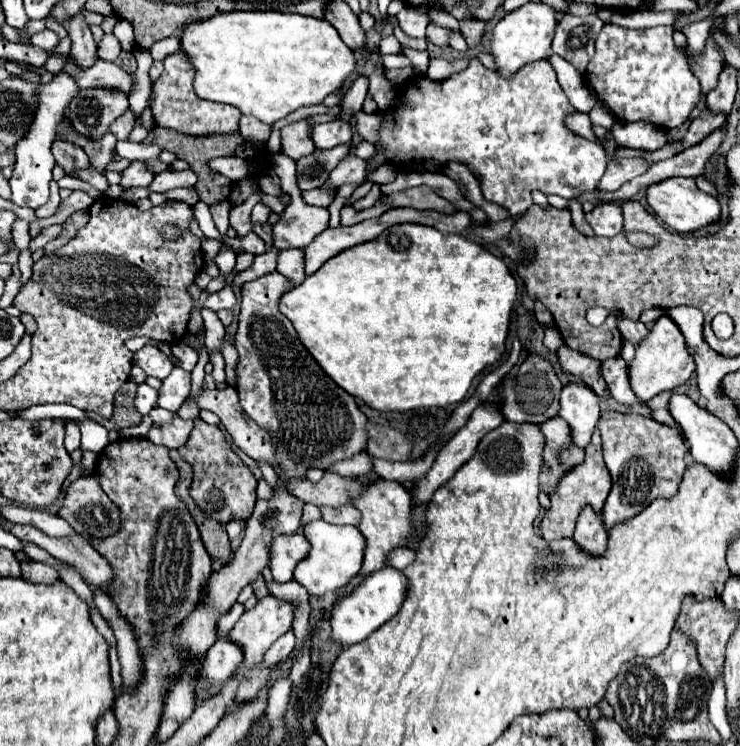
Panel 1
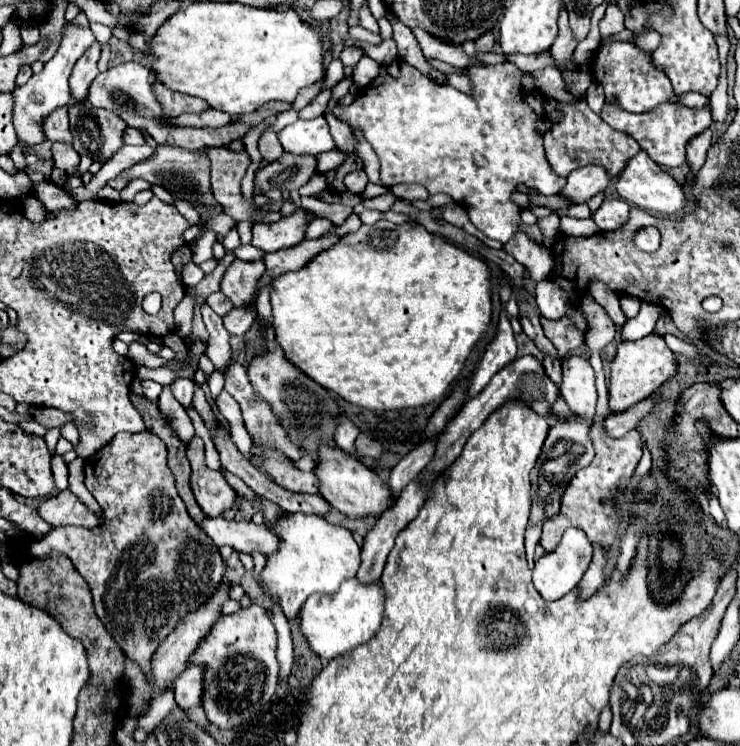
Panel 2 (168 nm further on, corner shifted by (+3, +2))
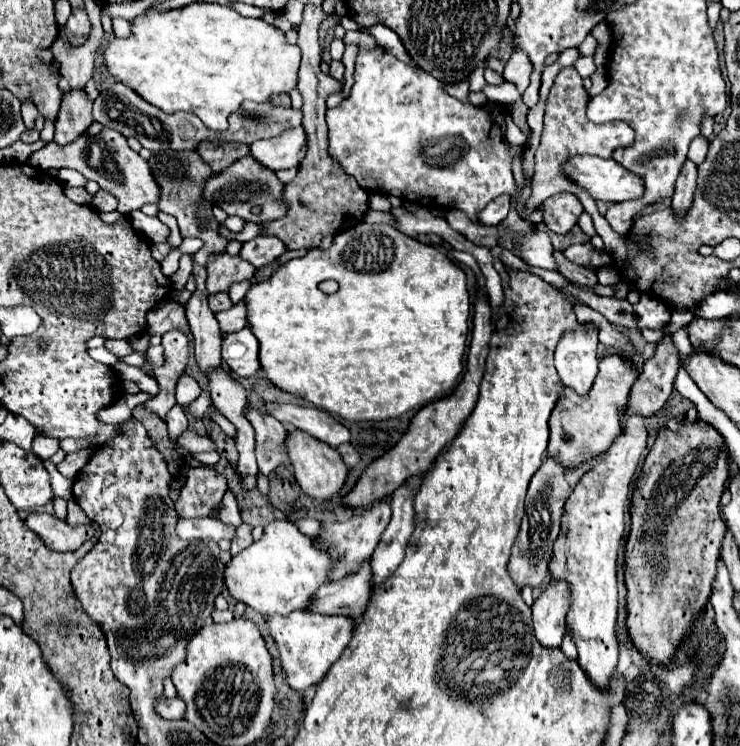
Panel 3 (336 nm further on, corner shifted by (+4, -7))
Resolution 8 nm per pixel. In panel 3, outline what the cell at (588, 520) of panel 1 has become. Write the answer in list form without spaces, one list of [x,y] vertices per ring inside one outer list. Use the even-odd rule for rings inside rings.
[[[549,581],[533,603],[533,627],[541,645],[559,647],[565,633],[567,605],[571,605],[571,587],[567,581]]]

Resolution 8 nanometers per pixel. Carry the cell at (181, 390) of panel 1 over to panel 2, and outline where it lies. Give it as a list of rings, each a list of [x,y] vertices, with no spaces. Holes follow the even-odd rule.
[[[176,378],[176,380],[172,382],[172,392],[174,392],[174,398],[176,398],[184,408],[190,408],[190,406],[192,406],[192,396],[194,396],[194,382],[192,382],[192,380]]]

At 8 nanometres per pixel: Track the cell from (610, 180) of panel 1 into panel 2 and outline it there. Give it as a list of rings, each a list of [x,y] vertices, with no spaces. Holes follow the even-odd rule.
[[[584,166],[574,170],[566,178],[566,186],[560,190],[560,196],[564,196],[570,204],[584,204],[598,192],[606,190],[610,184],[604,168],[600,166]]]

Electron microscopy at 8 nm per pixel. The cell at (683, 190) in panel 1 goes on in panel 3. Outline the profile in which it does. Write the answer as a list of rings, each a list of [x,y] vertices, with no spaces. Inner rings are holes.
[[[591,155],[573,157],[565,165],[565,175],[585,187],[593,199],[621,203],[639,199],[645,193],[645,183],[615,159],[601,159]]]

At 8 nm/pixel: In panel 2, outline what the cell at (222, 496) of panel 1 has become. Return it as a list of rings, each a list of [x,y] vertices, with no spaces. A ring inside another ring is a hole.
[[[194,436],[188,444],[188,460],[192,464],[192,478],[190,486],[196,496],[198,506],[206,516],[220,516],[224,510],[228,510],[234,500],[236,492],[230,488],[226,478],[210,470],[204,462],[204,442],[200,436]]]

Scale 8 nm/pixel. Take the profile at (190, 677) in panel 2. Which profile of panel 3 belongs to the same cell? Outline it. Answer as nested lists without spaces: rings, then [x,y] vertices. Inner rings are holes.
[[[159,697],[157,699],[157,713],[165,719],[183,719],[185,709],[187,709],[187,705],[183,705],[183,701],[179,701],[179,697],[173,697],[173,699]]]

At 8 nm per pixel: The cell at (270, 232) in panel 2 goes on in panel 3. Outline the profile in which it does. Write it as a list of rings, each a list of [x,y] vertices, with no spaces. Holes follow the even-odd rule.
[[[259,235],[247,243],[243,243],[241,249],[241,257],[245,261],[249,261],[253,267],[263,267],[273,263],[275,259],[279,259],[283,253],[287,251],[287,247],[283,247],[283,241],[279,241],[275,235]]]

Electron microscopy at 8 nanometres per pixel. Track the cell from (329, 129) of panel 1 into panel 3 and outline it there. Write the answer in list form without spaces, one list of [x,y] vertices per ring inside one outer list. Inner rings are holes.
[[[303,127],[285,129],[279,137],[255,141],[251,145],[251,155],[261,165],[275,171],[297,167],[303,155],[307,155],[307,133],[303,133]]]

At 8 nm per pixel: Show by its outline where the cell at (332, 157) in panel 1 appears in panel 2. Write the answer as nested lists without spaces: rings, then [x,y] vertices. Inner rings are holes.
[[[284,152],[278,160],[256,170],[254,186],[262,192],[270,192],[272,188],[298,190],[314,176],[314,172],[316,172],[314,156],[292,156]]]

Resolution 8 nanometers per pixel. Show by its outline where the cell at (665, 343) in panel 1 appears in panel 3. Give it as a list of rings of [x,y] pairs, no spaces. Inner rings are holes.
[[[607,355],[599,361],[599,373],[595,377],[595,383],[593,383],[593,389],[585,395],[585,397],[579,397],[573,389],[569,387],[563,387],[561,389],[561,395],[555,403],[555,409],[549,417],[549,455],[555,455],[563,467],[575,467],[579,465],[581,461],[585,461],[587,457],[595,455],[595,453],[601,453],[605,449],[611,447],[611,441],[615,441],[615,437],[619,437],[619,419],[621,419],[621,413],[623,409],[627,407],[627,401],[629,401],[629,393],[631,393],[631,385],[639,379],[639,373],[635,373],[635,369],[631,369],[631,365],[627,365],[627,361],[623,361],[623,357],[619,355]]]

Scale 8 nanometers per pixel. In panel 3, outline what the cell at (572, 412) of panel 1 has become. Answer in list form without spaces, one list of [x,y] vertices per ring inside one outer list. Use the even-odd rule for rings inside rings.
[[[579,323],[575,331],[567,333],[557,349],[555,349],[555,369],[559,371],[559,377],[565,387],[575,389],[579,395],[587,395],[597,373],[597,333],[583,331],[583,325]]]

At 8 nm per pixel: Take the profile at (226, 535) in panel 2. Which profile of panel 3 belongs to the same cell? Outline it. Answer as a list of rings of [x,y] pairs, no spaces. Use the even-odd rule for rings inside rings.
[[[205,517],[205,519],[179,519],[177,533],[181,539],[211,539],[211,541],[233,541],[235,527],[223,523],[219,517]]]

